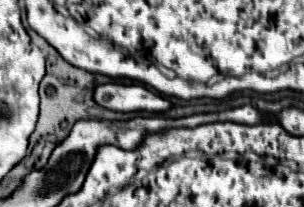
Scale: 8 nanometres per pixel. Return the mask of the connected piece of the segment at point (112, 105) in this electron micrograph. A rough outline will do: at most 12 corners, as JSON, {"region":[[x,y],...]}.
{"region":[[102,84],[94,100],[114,112],[166,112],[142,84]]}

